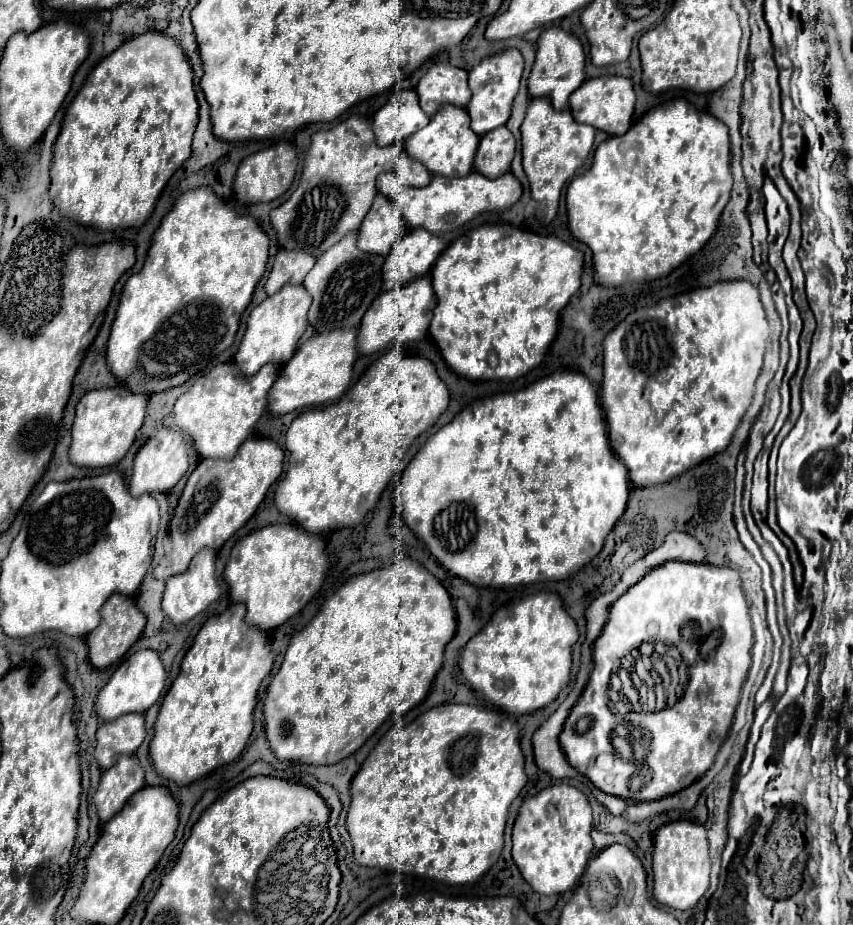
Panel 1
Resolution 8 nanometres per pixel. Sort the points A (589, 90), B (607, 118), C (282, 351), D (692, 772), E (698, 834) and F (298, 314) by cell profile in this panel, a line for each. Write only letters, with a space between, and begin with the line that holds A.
A B
C F
D
E

